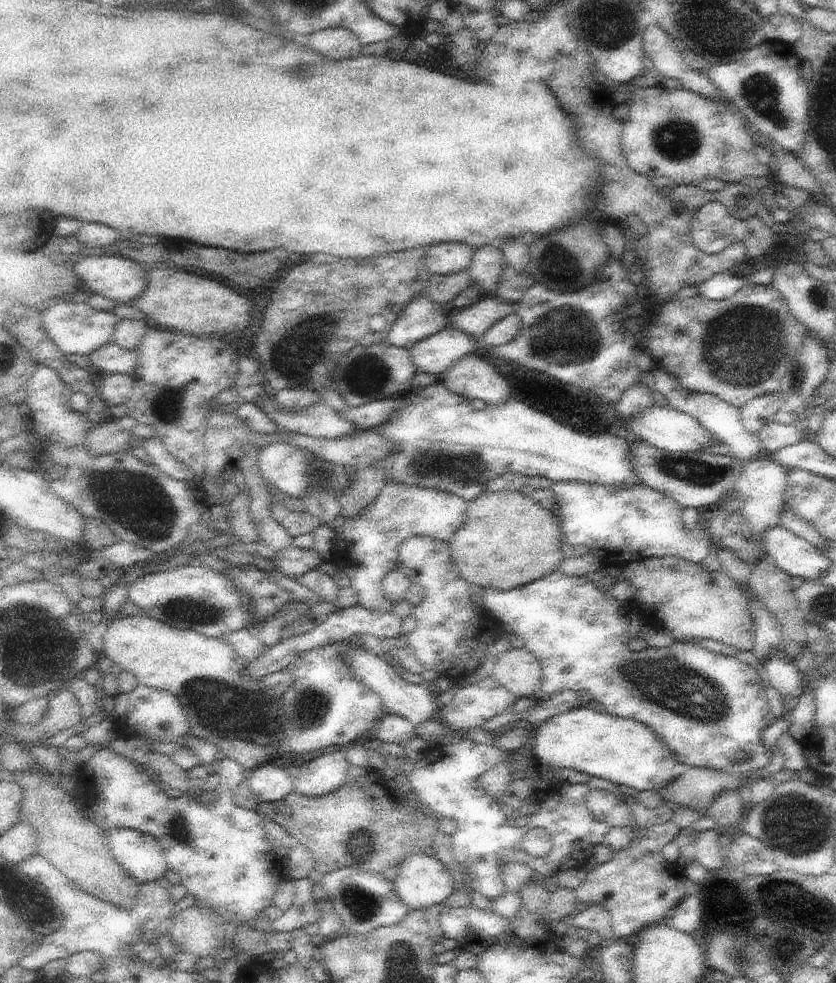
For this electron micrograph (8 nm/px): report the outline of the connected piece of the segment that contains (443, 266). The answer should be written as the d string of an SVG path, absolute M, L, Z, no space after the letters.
M443 242L427 248L425 265L429 274L456 274L468 269L476 248L461 242Z

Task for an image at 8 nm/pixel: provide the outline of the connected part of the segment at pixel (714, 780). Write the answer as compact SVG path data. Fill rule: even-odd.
M689 767L683 775L656 791L668 802L676 802L706 815L707 808L720 791L737 789L745 778L739 772L728 774L718 769Z

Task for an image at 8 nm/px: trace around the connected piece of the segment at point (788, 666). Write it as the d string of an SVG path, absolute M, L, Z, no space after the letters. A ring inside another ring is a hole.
M780 646L771 652L759 669L763 672L767 684L776 688L782 696L798 698L804 691L802 672L797 669L792 659L783 655Z

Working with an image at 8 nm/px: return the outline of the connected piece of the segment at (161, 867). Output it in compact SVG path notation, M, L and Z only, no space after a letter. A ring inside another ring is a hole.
M111 828L104 832L115 859L127 873L141 882L141 886L157 881L168 872L165 854L154 837L127 828Z

